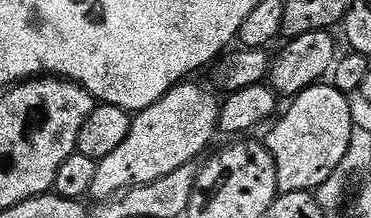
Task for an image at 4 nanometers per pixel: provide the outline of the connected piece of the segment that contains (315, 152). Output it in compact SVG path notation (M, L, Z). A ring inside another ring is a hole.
M318 84L307 88L303 93L292 99L286 105L289 107L286 108L285 115L283 115L283 110L280 117L268 127L268 130L270 129L269 135L264 135L263 141L275 160L277 188L281 194L303 192L304 190L314 192L339 168L343 156L347 155L347 148L355 127L353 106L349 102L352 102L350 95L339 92L332 84Z

